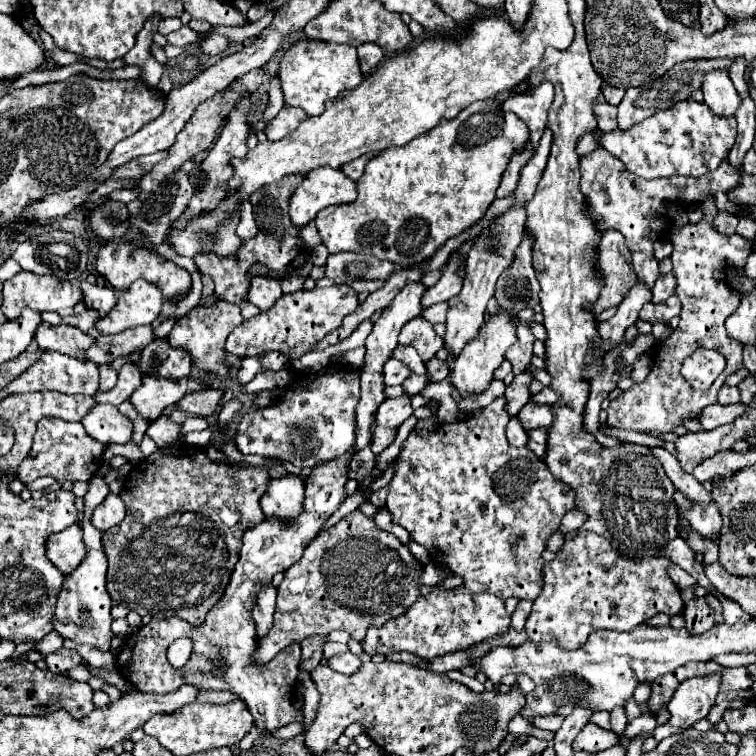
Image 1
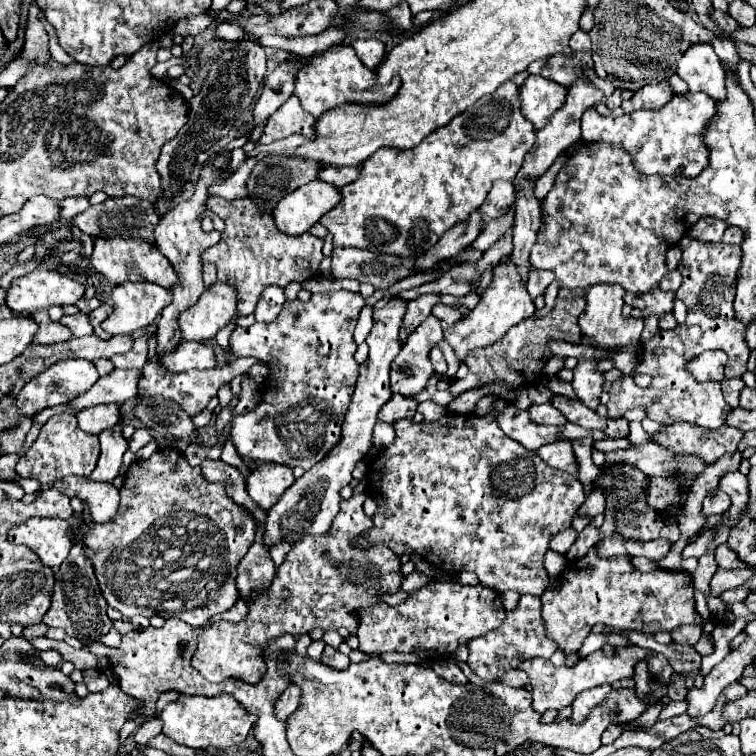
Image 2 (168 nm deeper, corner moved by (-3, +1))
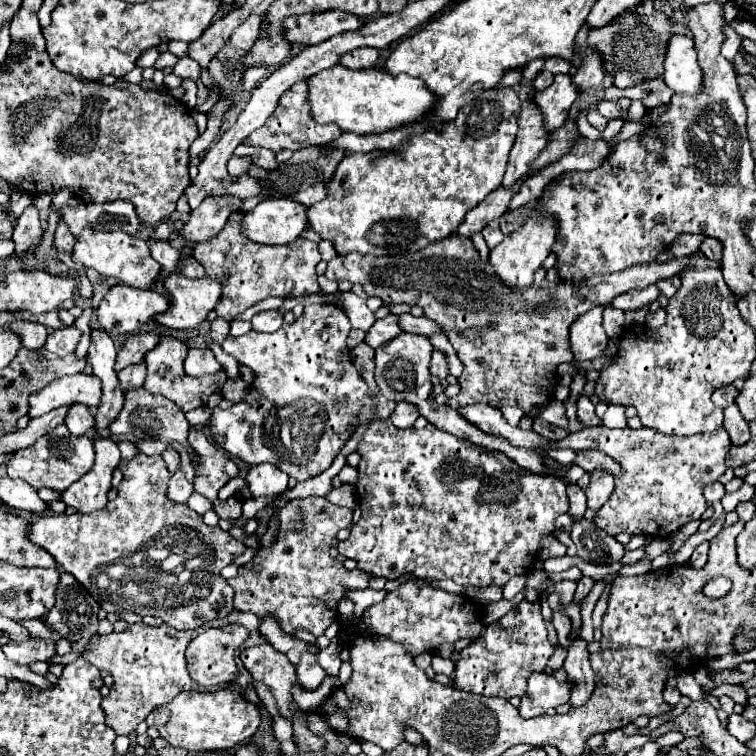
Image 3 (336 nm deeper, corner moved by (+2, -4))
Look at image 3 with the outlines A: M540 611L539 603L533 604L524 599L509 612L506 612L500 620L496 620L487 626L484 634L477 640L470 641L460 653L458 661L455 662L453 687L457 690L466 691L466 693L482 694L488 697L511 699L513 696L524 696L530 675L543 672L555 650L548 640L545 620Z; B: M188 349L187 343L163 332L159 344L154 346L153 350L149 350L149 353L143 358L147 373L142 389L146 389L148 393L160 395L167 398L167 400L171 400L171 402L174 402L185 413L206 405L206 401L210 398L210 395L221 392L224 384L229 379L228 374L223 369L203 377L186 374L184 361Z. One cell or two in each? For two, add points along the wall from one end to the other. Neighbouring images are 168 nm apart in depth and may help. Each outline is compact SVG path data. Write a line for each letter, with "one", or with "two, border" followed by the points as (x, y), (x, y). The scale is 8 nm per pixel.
A: one
B: one

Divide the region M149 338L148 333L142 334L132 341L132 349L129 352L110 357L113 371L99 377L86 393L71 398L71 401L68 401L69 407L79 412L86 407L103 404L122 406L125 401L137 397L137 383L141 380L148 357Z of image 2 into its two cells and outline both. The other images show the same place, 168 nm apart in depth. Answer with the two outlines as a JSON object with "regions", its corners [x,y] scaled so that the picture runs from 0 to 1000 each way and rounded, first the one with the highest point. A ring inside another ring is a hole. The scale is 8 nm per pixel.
{"regions":[[[[196,440],[188,442],[175,451],[175,462],[163,468],[155,468],[146,472],[146,480],[151,487],[156,488],[183,488],[189,489],[194,478],[196,451],[198,447]]],[[[149,487],[147,493],[131,499],[114,520],[94,526],[91,538],[104,545],[114,538],[136,534],[161,537],[165,530],[181,525],[181,507],[187,497],[188,489]]]]}

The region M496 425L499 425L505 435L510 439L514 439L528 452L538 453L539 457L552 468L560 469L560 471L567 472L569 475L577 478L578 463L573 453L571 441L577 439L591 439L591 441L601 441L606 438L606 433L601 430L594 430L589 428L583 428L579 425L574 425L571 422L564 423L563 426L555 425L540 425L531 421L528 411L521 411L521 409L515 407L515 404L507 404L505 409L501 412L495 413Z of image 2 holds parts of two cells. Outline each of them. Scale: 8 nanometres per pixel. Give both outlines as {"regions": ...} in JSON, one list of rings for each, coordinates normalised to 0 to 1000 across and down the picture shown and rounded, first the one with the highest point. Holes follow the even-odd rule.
{"regions":[[[[671,534],[663,545],[655,546],[656,562],[660,562],[668,575],[680,581],[698,598],[709,599],[718,589],[728,589],[733,583],[763,581],[782,581],[795,583],[802,579],[802,573],[795,569],[771,566],[755,558],[745,563],[714,562],[702,557],[698,544],[689,544],[681,534]]],[[[750,582],[733,583],[728,589],[718,589],[709,599],[728,618],[741,620],[763,632],[765,612],[755,590],[755,585]]]]}

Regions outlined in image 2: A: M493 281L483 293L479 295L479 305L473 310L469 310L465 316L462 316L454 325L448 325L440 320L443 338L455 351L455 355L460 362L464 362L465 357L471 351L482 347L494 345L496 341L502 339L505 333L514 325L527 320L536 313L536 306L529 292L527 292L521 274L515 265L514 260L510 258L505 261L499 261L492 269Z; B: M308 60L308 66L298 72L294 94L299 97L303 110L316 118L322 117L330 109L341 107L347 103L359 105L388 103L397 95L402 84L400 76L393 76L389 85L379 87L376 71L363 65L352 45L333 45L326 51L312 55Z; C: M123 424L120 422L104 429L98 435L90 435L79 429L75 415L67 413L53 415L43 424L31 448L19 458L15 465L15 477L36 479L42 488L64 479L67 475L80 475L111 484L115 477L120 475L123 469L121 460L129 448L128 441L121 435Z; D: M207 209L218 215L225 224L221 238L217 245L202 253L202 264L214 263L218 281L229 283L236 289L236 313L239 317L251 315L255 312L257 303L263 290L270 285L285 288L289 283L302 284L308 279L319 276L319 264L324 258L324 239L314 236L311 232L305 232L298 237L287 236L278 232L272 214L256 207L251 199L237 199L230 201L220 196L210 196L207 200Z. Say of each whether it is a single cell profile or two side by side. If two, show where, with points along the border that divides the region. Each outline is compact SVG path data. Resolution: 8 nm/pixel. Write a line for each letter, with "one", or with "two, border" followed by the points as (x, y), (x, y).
A: one
B: one
C: two, border (97, 435), (99, 454), (90, 477)
D: one

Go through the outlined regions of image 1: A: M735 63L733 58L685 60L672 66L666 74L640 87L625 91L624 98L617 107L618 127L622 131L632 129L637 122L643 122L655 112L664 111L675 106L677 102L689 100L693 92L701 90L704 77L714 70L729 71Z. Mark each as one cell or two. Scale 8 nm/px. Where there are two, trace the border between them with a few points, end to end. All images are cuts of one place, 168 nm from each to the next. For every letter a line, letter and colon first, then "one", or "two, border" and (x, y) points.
A: one

